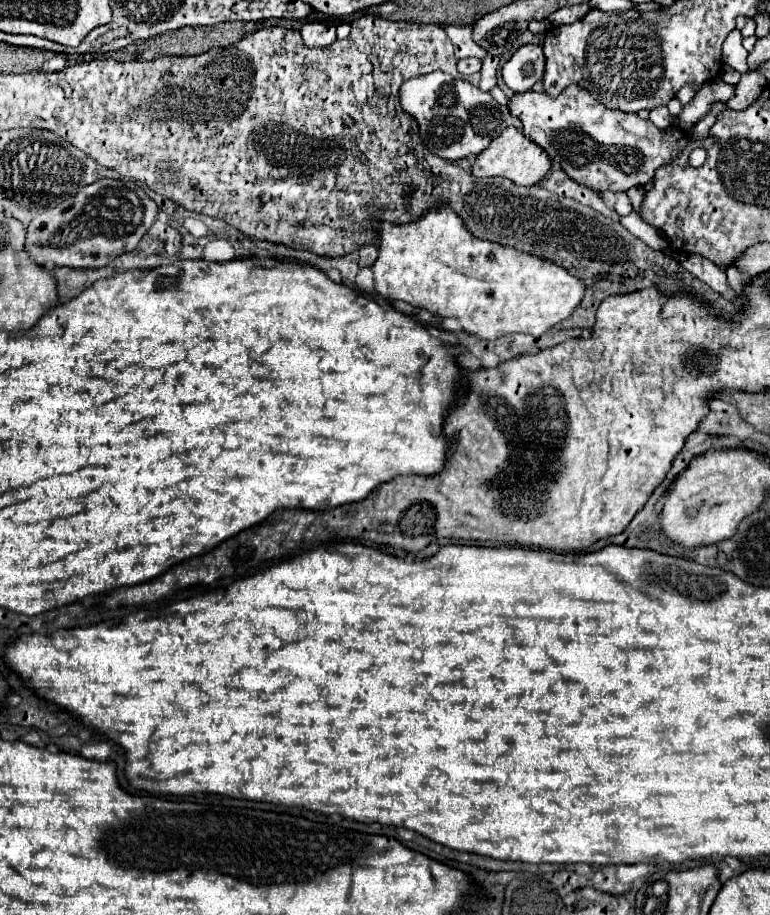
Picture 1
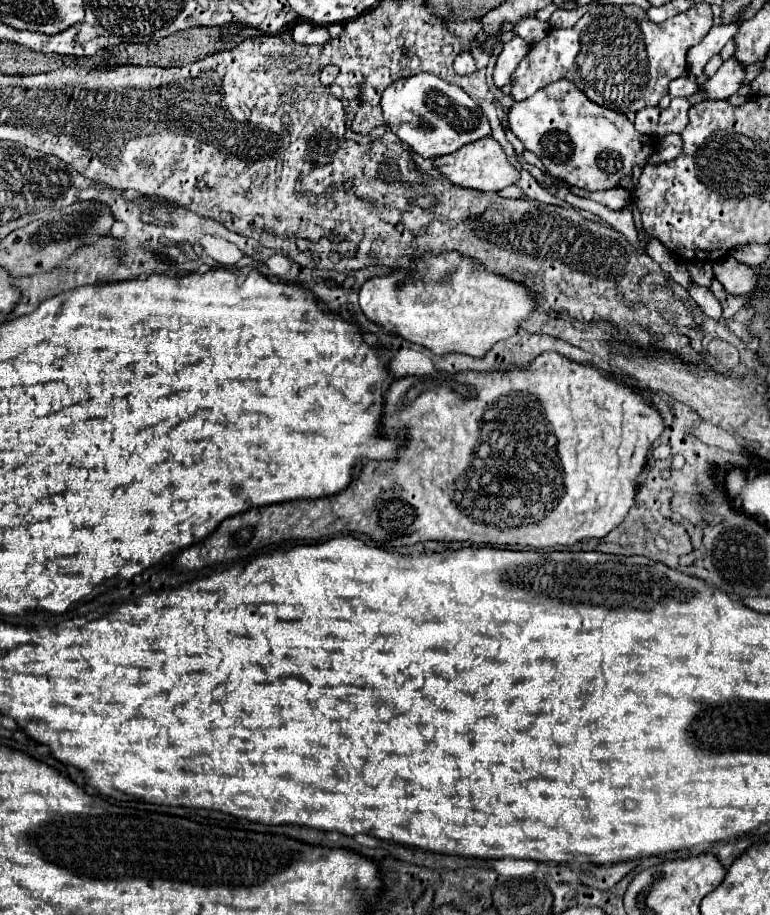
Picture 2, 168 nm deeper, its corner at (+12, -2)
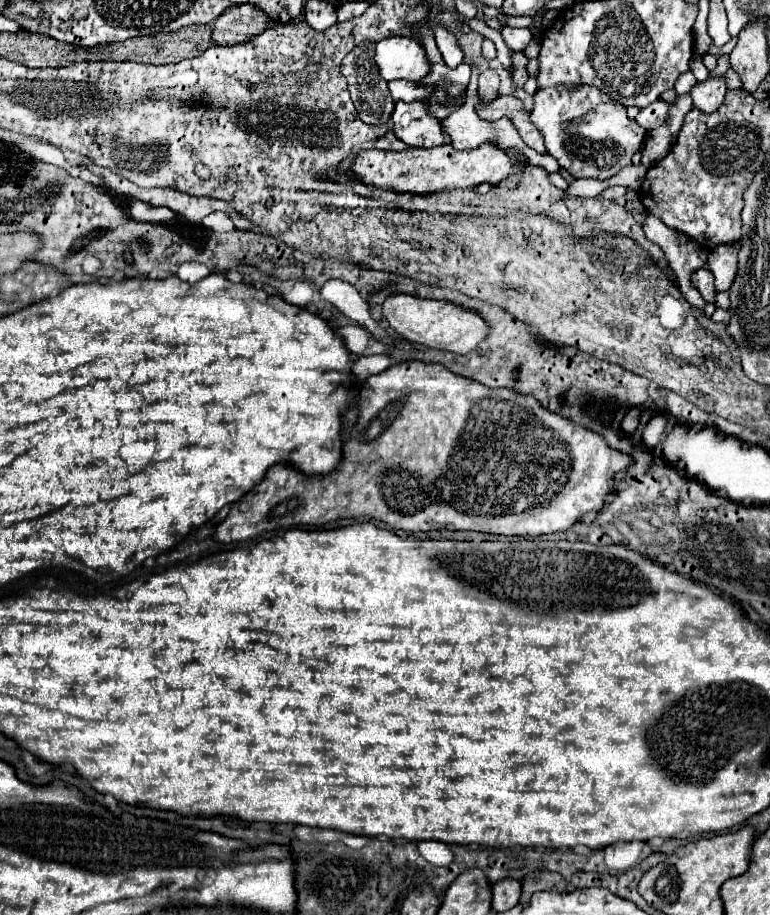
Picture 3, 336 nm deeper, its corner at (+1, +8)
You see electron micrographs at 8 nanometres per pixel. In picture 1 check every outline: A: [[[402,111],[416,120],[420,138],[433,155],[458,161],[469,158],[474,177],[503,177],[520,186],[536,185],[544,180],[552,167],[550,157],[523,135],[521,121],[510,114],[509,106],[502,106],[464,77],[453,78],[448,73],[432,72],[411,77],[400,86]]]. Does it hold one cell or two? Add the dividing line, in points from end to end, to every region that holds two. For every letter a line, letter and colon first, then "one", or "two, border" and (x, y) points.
A: two, border (522, 132), (514, 125), (508, 126), (471, 159)

